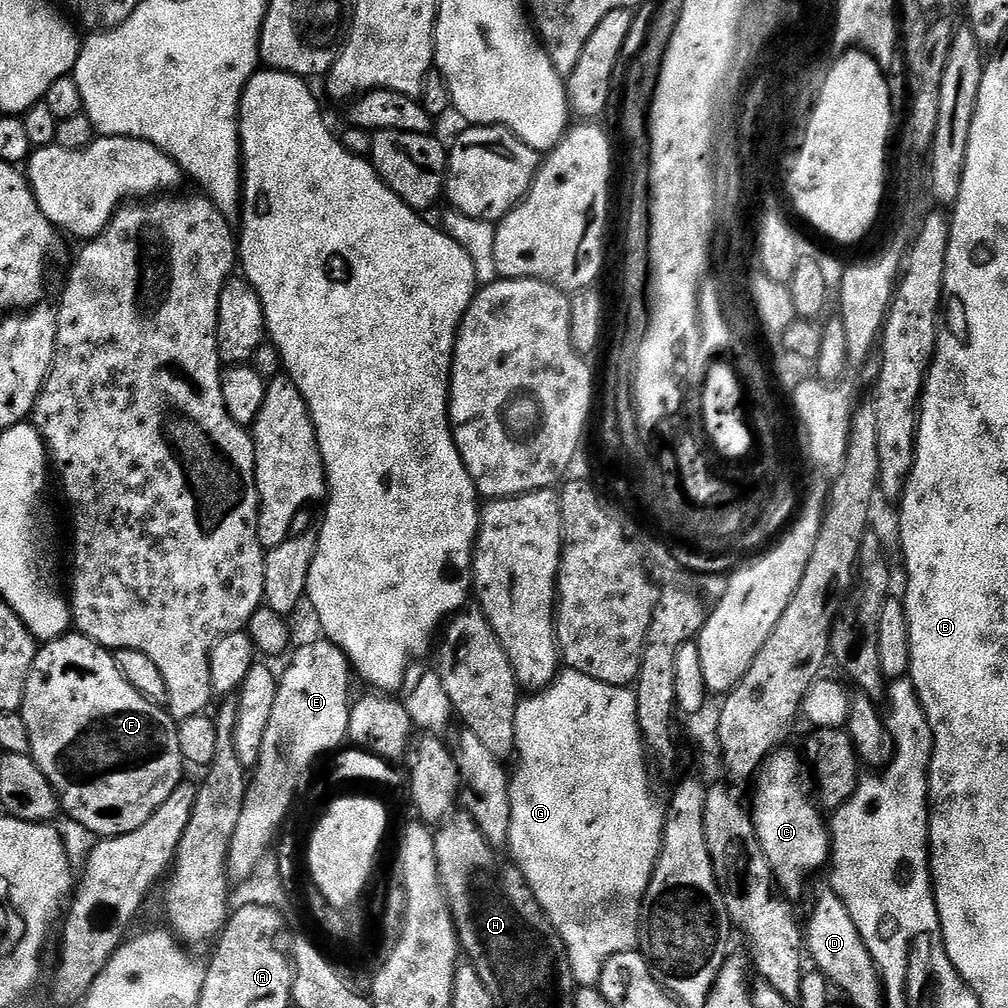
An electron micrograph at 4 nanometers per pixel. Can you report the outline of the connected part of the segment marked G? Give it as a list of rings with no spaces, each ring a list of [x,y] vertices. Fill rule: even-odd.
[[[561,671],[543,692],[525,695],[517,706],[515,755],[520,756],[520,765],[516,772],[514,768],[514,775],[510,780],[510,834],[507,847],[512,848],[511,859],[526,878],[540,909],[547,914],[548,921],[554,926],[559,943],[564,945],[573,981],[581,988],[595,988],[600,983],[602,966],[606,961],[614,958],[614,954],[631,952],[637,947],[640,939],[640,907],[664,841],[665,809],[652,797],[653,781],[650,779],[644,741],[640,738],[640,727],[636,721],[635,691],[631,687],[606,686],[606,682],[586,678],[586,674],[581,672]]]

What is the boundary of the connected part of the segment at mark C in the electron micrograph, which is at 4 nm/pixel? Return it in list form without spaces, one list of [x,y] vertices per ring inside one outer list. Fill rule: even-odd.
[[[781,746],[765,760],[760,767],[756,784],[756,797],[753,798],[750,815],[756,825],[756,837],[760,840],[762,850],[776,875],[777,885],[785,897],[797,898],[804,892],[804,879],[808,872],[816,872],[829,863],[832,854],[832,837],[829,825],[823,820],[821,809],[808,797],[808,788],[804,785],[804,764],[800,756],[789,746]]]

